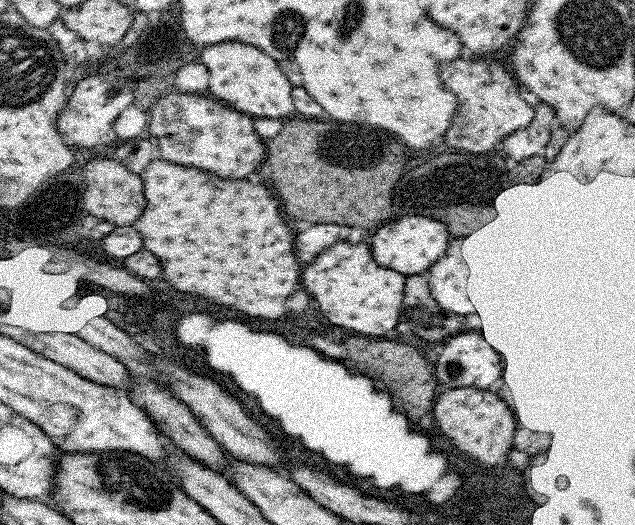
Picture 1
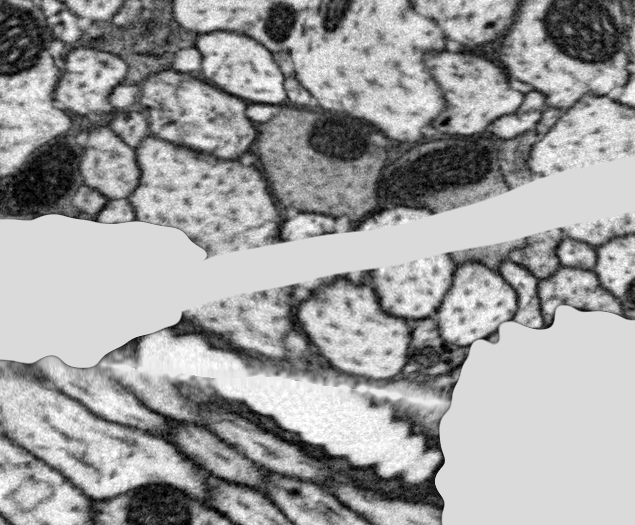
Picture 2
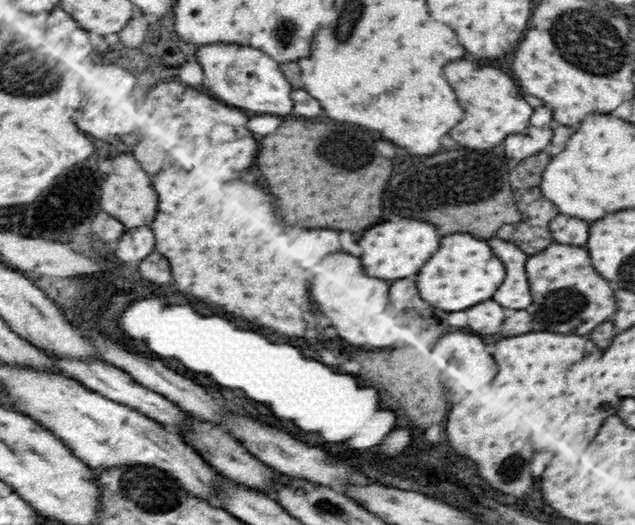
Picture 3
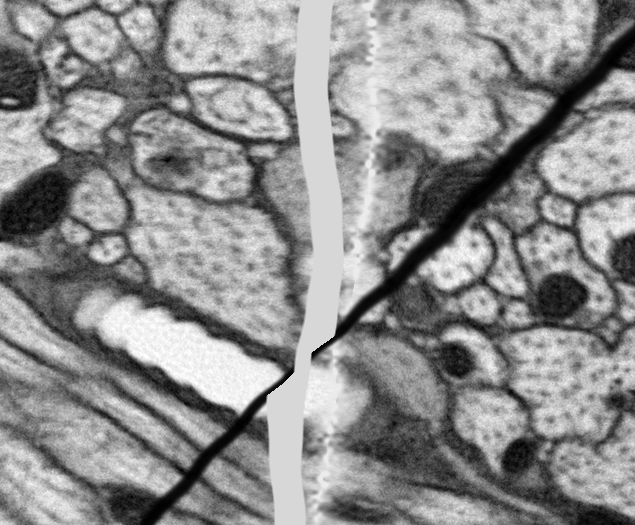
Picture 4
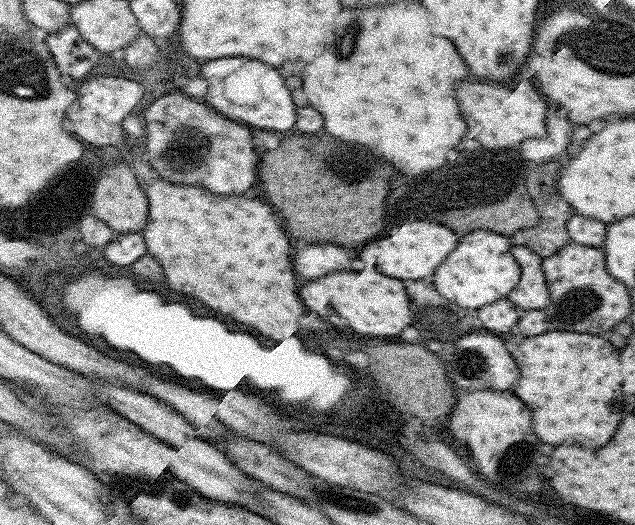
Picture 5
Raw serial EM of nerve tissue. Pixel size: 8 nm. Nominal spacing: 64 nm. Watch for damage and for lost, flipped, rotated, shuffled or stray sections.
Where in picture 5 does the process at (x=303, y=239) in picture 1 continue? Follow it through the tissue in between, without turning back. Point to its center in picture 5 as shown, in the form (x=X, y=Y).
(x=318, y=262)

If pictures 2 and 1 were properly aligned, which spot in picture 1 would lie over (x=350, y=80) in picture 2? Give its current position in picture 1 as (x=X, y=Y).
(x=366, y=94)

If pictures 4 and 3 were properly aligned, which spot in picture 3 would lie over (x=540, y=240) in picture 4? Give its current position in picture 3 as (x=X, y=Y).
(x=552, y=260)

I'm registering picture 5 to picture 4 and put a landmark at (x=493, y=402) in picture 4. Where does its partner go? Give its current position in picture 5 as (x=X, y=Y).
(x=495, y=403)

